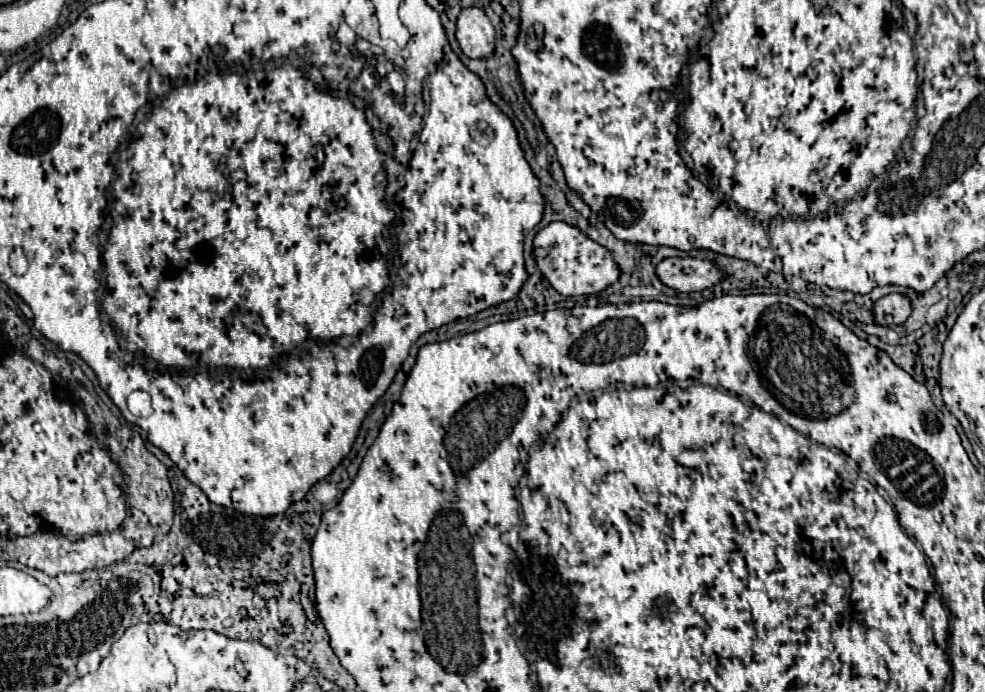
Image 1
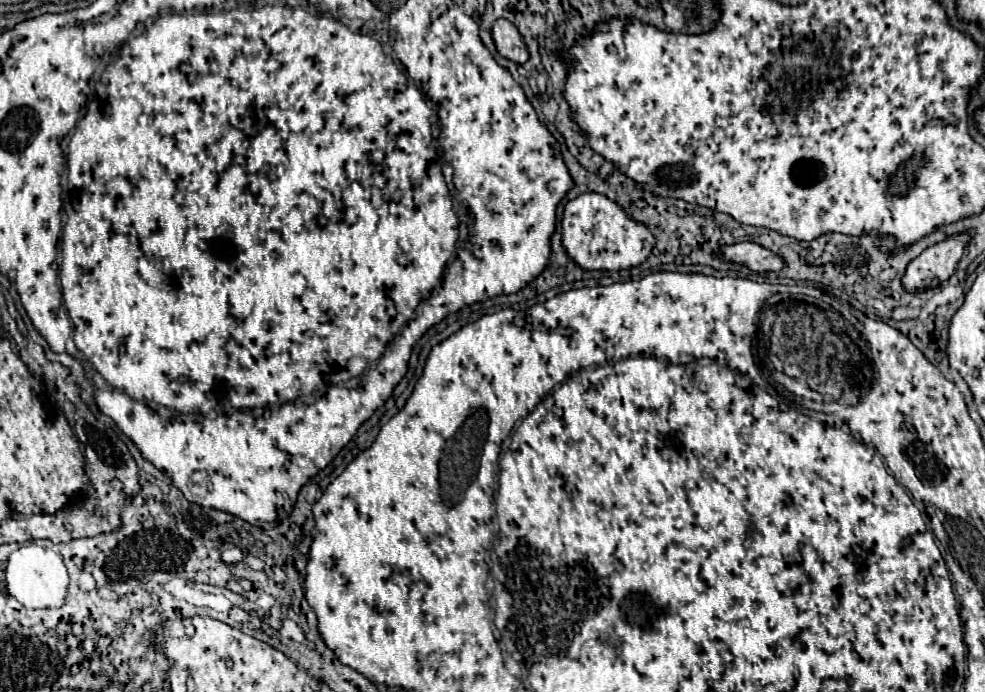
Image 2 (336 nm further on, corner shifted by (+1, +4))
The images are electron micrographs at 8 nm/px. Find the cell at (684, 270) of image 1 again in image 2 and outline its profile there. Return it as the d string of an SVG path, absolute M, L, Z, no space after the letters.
M738 242L730 246L722 246L718 256L724 262L736 262L744 264L746 268L754 272L768 272L768 270L782 270L784 262L778 258L774 252L762 248L760 244L754 242Z

